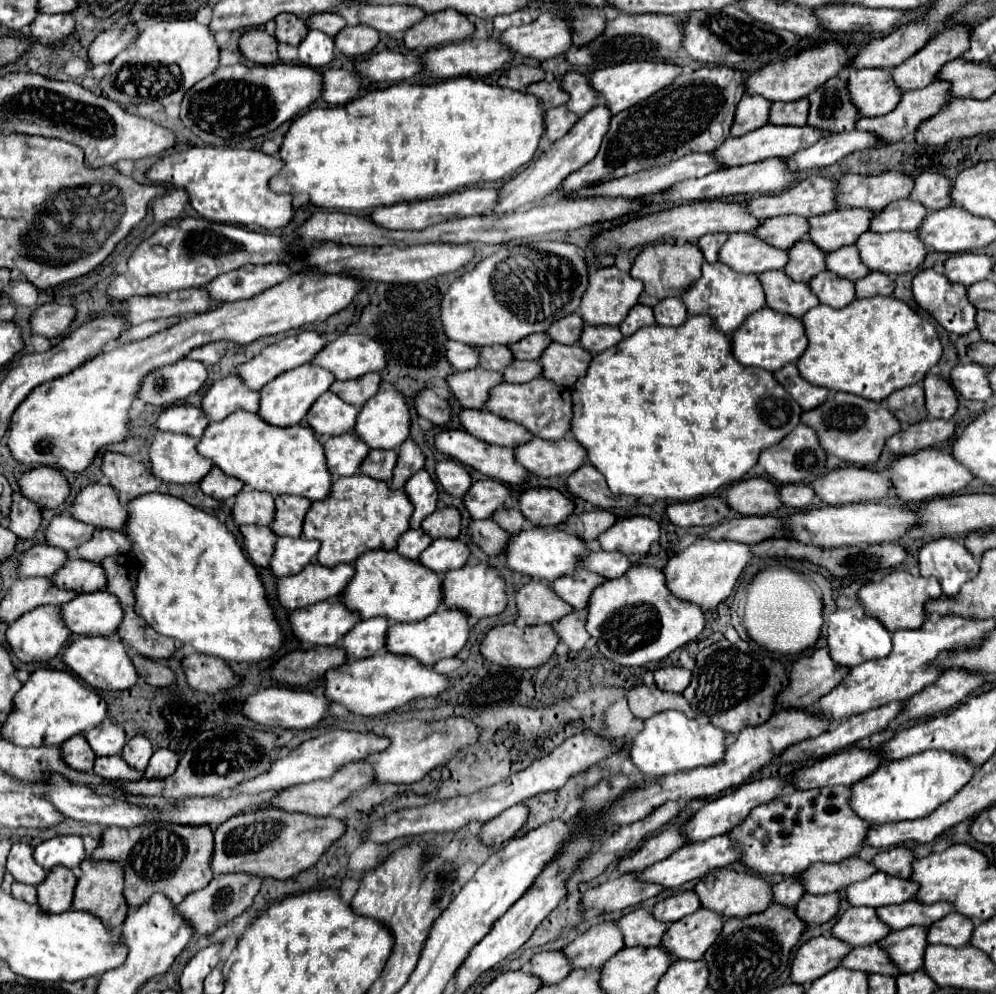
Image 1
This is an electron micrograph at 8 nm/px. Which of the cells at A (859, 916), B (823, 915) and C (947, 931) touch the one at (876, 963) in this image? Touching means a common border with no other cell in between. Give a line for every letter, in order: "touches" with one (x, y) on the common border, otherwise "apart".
A: touches (866, 944)
B: apart
C: apart

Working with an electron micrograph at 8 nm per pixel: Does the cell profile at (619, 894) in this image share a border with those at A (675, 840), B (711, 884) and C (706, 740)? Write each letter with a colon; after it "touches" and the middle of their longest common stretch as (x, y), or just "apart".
A: touches (630, 872)
B: apart
C: apart

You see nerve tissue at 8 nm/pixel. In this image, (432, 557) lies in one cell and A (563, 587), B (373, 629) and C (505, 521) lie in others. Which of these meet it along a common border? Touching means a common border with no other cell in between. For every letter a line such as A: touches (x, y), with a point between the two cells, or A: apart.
A: apart
B: apart
C: apart

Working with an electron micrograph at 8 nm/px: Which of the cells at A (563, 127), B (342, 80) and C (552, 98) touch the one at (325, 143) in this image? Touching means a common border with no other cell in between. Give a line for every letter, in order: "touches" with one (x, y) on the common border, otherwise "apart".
A: touches (544, 126)
B: touches (347, 102)
C: touches (536, 99)

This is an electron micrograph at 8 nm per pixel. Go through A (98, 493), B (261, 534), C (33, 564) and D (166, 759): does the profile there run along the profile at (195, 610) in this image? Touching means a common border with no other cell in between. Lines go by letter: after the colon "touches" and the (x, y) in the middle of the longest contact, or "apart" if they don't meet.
A: touches (127, 517)
B: touches (249, 557)
C: apart
D: apart

